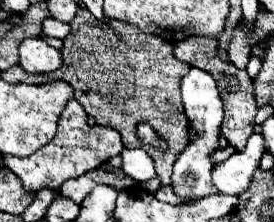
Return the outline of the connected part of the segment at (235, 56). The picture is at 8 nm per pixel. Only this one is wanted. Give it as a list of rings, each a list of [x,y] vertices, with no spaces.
[[[244,16],[240,18],[234,34],[232,34],[232,41],[228,48],[228,56],[230,62],[239,69],[246,69],[251,48],[250,36],[245,36],[246,32],[242,32],[242,26],[244,26]]]

